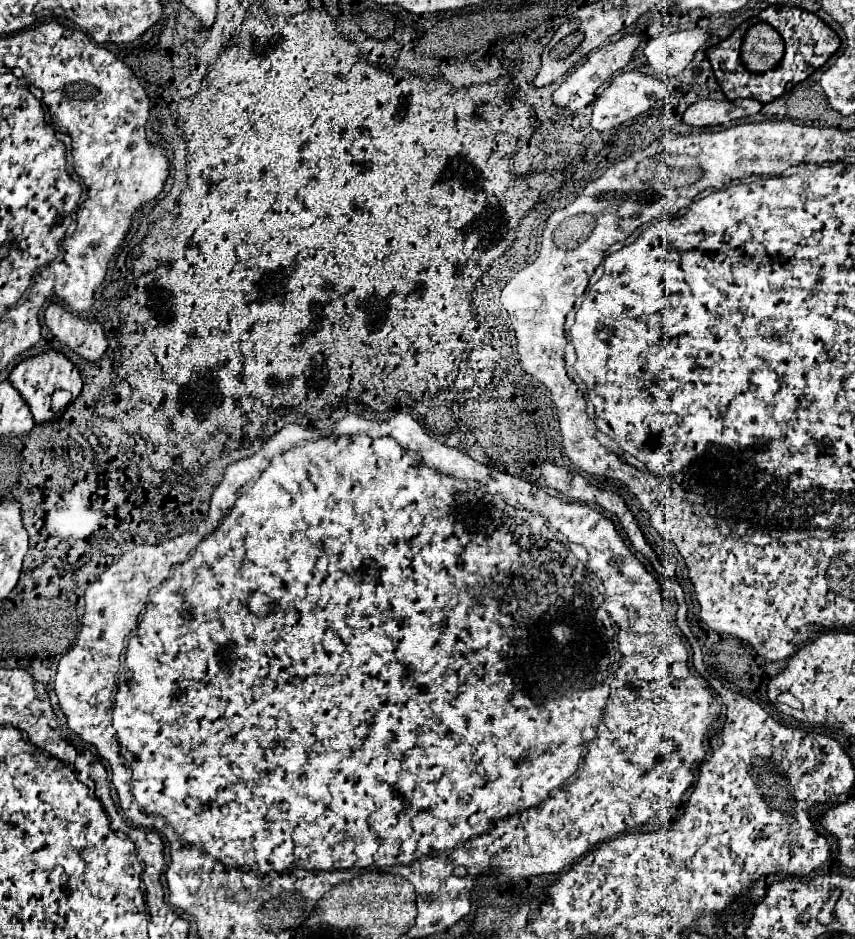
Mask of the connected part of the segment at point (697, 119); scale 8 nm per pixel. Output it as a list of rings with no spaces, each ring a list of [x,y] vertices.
[[[740,99],[740,101],[696,101],[690,105],[684,113],[684,123],[694,127],[730,127],[738,119],[744,119],[748,115],[756,115],[762,109],[762,105],[754,99]]]

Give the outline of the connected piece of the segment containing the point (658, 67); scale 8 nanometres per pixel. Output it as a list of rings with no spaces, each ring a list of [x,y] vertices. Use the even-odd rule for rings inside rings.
[[[686,29],[670,35],[658,35],[648,41],[644,55],[656,73],[664,73],[668,77],[678,75],[686,69],[686,65],[694,59],[694,53],[706,45],[710,33],[704,29]]]

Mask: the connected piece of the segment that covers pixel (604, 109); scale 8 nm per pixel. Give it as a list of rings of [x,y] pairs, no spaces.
[[[630,71],[630,73],[620,73],[616,77],[612,77],[610,85],[602,91],[602,95],[598,97],[598,101],[594,103],[594,113],[592,113],[592,127],[596,131],[608,131],[644,111],[648,111],[656,101],[664,99],[670,93],[668,85],[664,81],[660,81],[654,75],[646,75],[640,71]]]

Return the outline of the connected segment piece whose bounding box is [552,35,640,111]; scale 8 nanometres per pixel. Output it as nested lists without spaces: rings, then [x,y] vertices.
[[[624,35],[622,39],[618,39],[618,41],[602,47],[602,49],[598,49],[596,53],[592,53],[586,63],[582,63],[580,67],[576,67],[574,71],[570,71],[566,75],[566,79],[562,81],[562,85],[554,91],[552,101],[556,105],[560,105],[560,107],[570,109],[570,111],[578,111],[578,109],[584,109],[586,105],[590,105],[596,99],[596,89],[600,85],[604,85],[616,71],[620,71],[622,67],[626,67],[626,63],[632,59],[634,49],[638,47],[638,43],[640,43],[640,39],[636,35]]]

